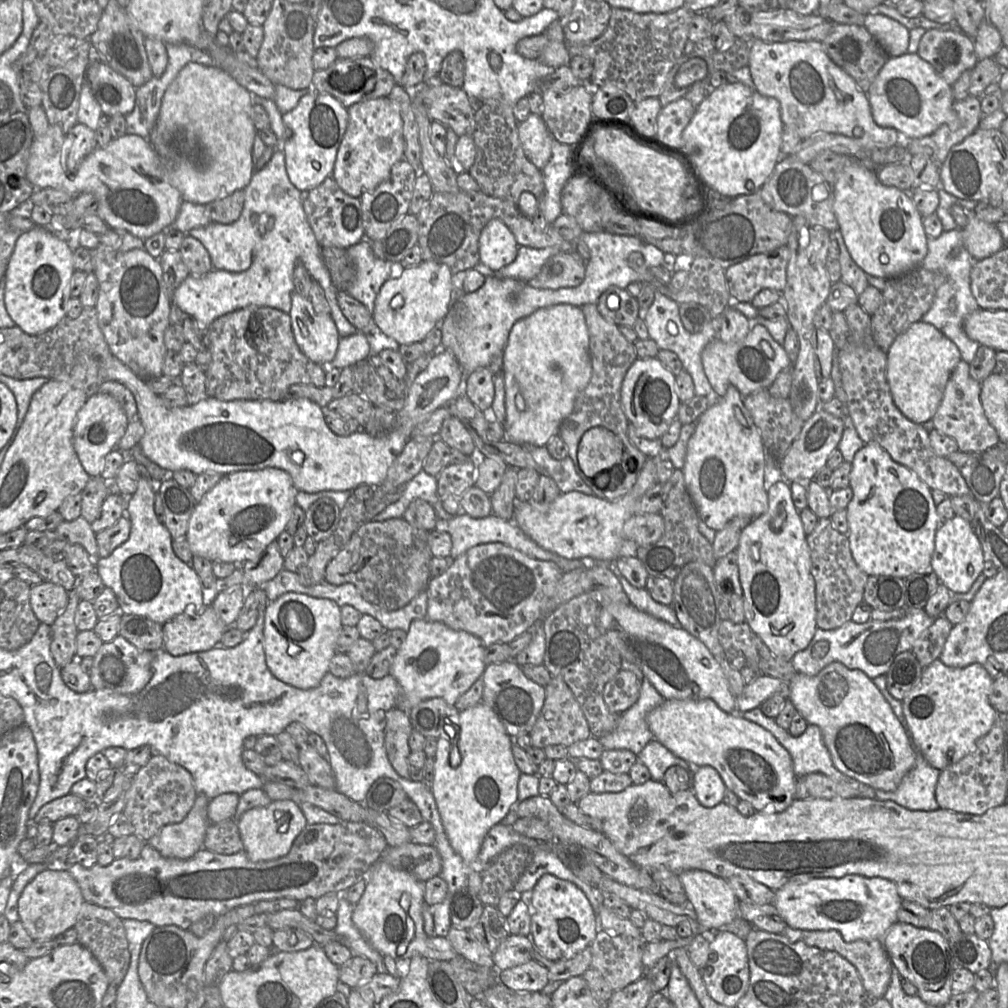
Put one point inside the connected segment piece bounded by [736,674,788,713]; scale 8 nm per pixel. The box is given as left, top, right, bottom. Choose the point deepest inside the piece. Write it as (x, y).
(754, 694)

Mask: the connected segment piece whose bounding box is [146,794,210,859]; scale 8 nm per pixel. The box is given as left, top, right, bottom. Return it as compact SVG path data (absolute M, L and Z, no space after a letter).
M198 794L194 806L182 822L164 826L146 843L166 858L193 857L203 848L206 830L210 825L207 816L209 801L205 795Z

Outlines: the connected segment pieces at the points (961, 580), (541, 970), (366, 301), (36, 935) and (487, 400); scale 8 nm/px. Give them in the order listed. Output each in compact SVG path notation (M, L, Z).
M958 515L941 523L935 535L935 549L931 567L937 574L940 583L952 593L967 593L974 581L984 569L984 553L981 543L975 534L971 521Z
M535 960L499 972L499 980L519 991L541 991L549 982L548 969Z
M362 239L358 243L349 246L346 250L356 269L355 280L347 288L346 292L360 301L367 308L369 313L373 315L375 299L381 286L390 278L392 262L377 258L372 251L369 240L367 239Z
M48 865L24 888L18 900L18 913L25 930L34 941L49 941L74 927L85 902L75 879L62 865Z
M480 367L466 377L464 394L483 412L494 400L494 375L489 367Z

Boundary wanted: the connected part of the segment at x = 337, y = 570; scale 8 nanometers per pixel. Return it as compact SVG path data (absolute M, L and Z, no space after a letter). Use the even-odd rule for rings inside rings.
M402 517L365 521L328 563L324 581L332 585L351 583L371 604L386 611L398 610L427 590L433 558L428 534L429 531L409 524Z

